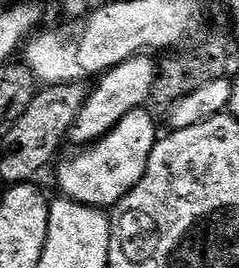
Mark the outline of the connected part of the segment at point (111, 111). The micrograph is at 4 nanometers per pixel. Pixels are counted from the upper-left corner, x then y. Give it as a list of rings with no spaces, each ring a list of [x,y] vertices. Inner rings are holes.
[[[153,56],[129,57],[127,61],[121,61],[97,78],[98,86],[89,90],[84,107],[80,107],[80,115],[76,115],[76,123],[69,131],[71,142],[74,140],[78,147],[93,145],[104,135],[108,135],[108,131],[112,131],[112,127],[116,127],[116,123],[120,123],[124,115],[128,115],[133,109],[143,108],[150,101],[156,72],[155,58],[150,57]]]

